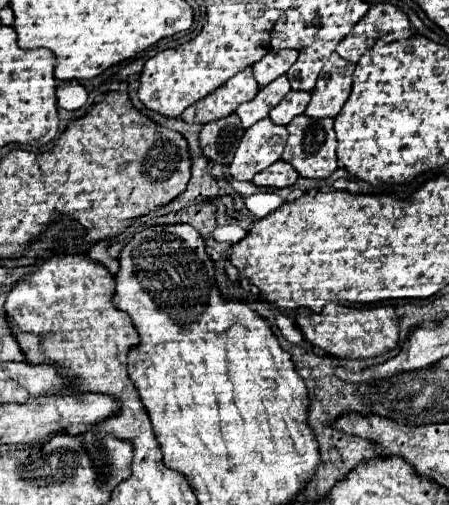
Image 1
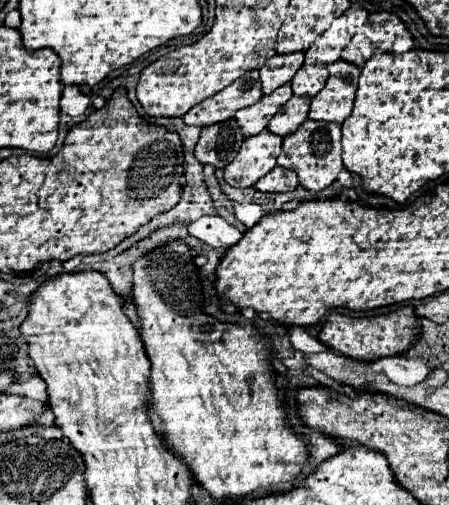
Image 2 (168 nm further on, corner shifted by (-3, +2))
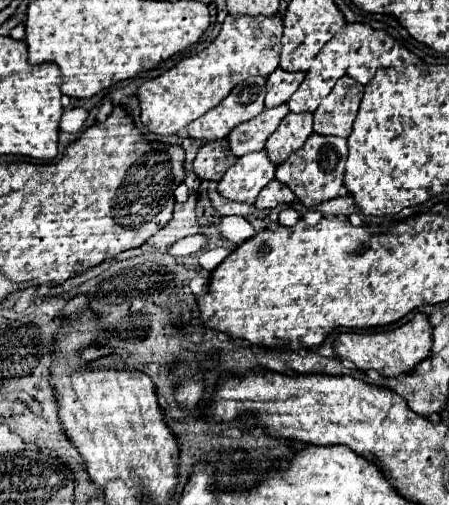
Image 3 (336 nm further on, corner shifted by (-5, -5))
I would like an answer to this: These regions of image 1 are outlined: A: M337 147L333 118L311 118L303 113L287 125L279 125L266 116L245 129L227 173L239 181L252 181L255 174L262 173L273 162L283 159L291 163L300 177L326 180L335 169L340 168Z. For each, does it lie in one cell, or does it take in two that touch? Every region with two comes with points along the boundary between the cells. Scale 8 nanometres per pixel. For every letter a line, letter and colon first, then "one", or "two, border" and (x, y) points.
A: two, border (286, 125), (287, 138), (280, 155), (281, 158)

